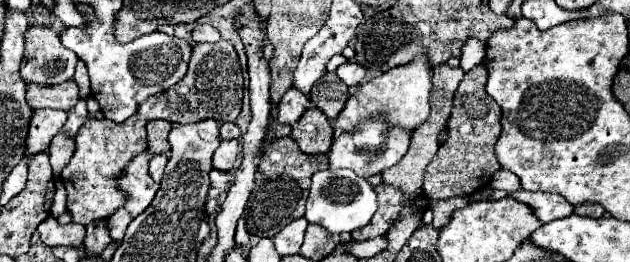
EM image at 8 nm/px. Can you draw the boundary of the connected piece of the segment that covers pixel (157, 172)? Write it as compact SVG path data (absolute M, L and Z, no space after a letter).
M158 154L158 156L154 156L154 158L150 160L148 172L150 172L150 176L152 176L154 182L160 182L160 180L162 180L162 172L164 172L166 162L168 162L168 156L166 156L166 154Z

